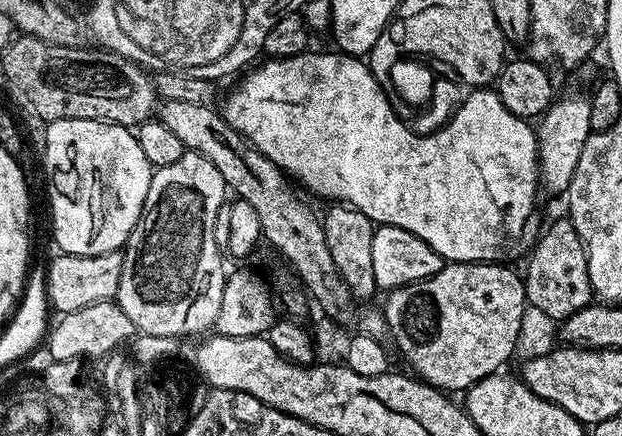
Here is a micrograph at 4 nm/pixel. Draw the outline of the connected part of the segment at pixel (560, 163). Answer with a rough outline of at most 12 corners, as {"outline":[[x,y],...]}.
{"outline":[[557,97],[539,119],[539,179],[562,195],[593,133],[590,101]]}

